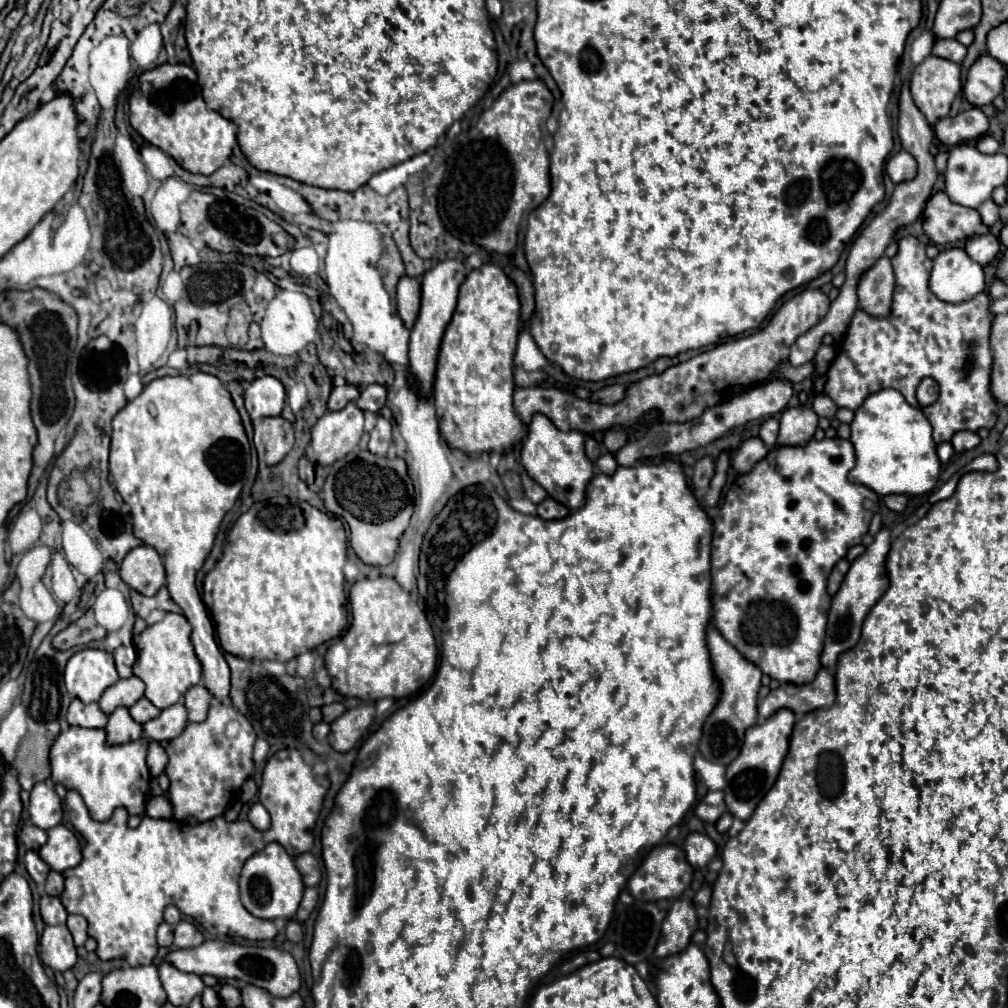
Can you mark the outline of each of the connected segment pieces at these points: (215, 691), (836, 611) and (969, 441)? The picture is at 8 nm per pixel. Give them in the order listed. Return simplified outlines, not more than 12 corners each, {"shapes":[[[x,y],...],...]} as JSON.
{"shapes":[[[211,374],[163,376],[113,418],[109,470],[193,626],[195,586],[241,494],[249,440]],[[891,530],[853,546],[833,596],[821,664],[835,672],[889,588]],[[957,432],[951,444],[957,452],[979,446],[975,432]]]}

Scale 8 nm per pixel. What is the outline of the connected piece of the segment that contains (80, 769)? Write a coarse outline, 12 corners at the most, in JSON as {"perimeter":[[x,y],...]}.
{"perimeter":[[69,728],[51,748],[51,778],[81,794],[97,822],[143,816],[147,740],[109,746]]}

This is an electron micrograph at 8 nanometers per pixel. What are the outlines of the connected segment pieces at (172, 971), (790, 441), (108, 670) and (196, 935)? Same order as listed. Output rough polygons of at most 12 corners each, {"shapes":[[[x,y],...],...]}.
{"shapes":[[[161,964],[169,1002],[187,1006],[205,988],[197,974]],[[785,408],[775,446],[803,446],[817,430],[809,408]],[[105,650],[75,652],[65,686],[81,702],[97,702],[119,680]],[[191,922],[175,926],[175,946],[195,948],[203,942],[201,932]]]}

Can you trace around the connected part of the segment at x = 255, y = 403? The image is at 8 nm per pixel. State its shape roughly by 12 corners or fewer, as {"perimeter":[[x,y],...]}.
{"perimeter":[[277,378],[251,382],[243,398],[251,418],[279,416],[285,388]]}

